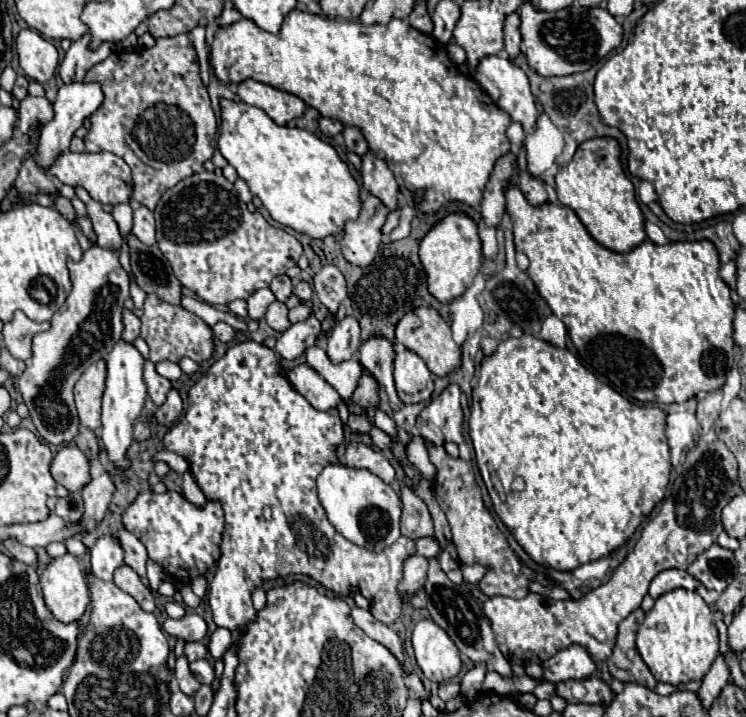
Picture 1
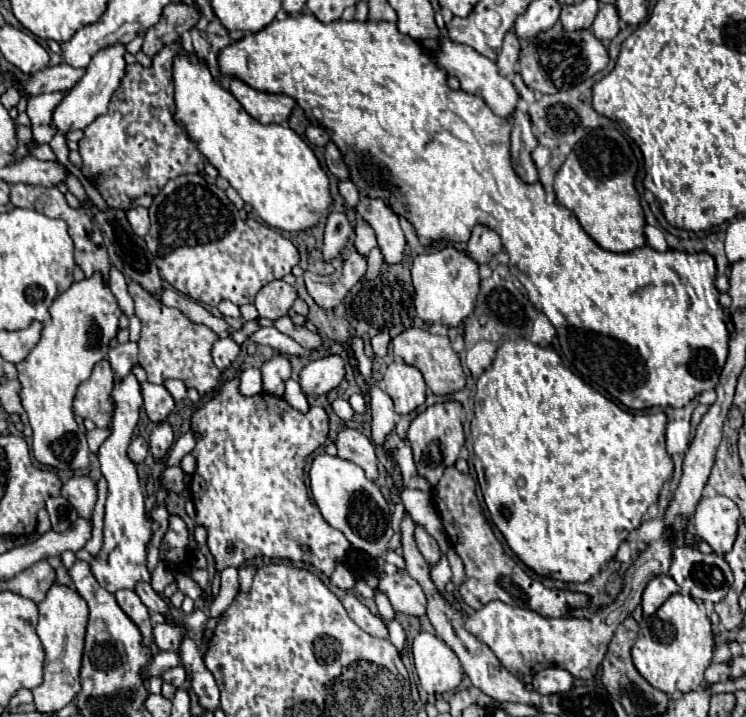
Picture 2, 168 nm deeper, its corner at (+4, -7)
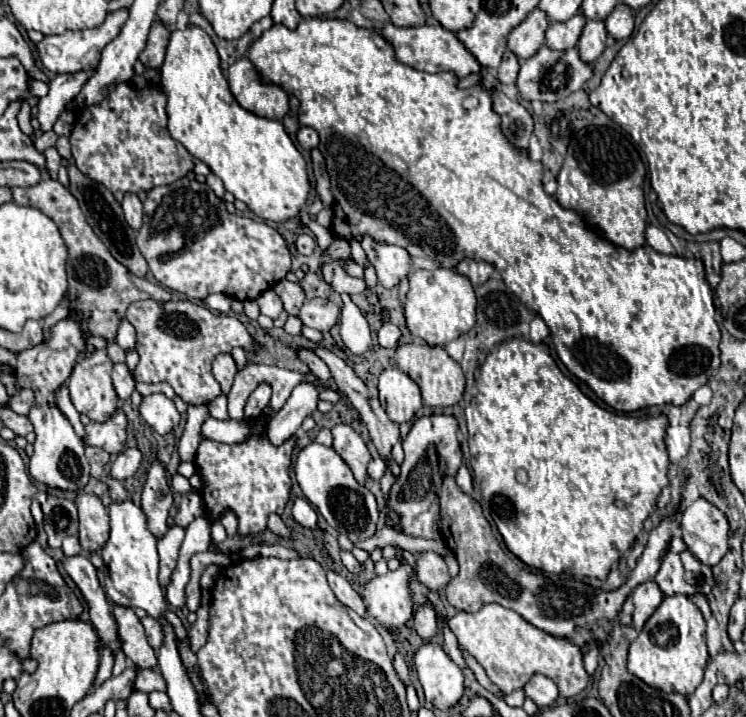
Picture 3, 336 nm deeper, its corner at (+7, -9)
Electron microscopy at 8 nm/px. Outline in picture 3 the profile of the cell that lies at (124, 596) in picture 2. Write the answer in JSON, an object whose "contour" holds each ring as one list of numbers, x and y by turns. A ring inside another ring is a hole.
{"contour":[[114,607,114,617,118,623,118,637,126,657,142,669,156,669,156,651,148,645,144,627,140,619,134,615,134,611,128,607]]}

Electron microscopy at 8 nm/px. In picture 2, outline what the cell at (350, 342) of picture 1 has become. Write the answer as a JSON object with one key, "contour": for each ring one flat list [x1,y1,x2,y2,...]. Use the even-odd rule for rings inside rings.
{"contour":[[333,353,311,361,301,371,299,385,305,395,323,395,333,387,337,387,343,377,345,377,345,361,341,355]]}

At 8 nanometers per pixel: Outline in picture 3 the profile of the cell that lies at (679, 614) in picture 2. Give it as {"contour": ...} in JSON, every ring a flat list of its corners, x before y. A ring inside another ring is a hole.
{"contour":[[686,595,664,597,660,607,646,621,636,641,630,645,628,655,628,671,632,675,636,675,654,689,666,693,682,693,686,697,692,695,702,683,706,663,706,623,702,621,700,609]]}

